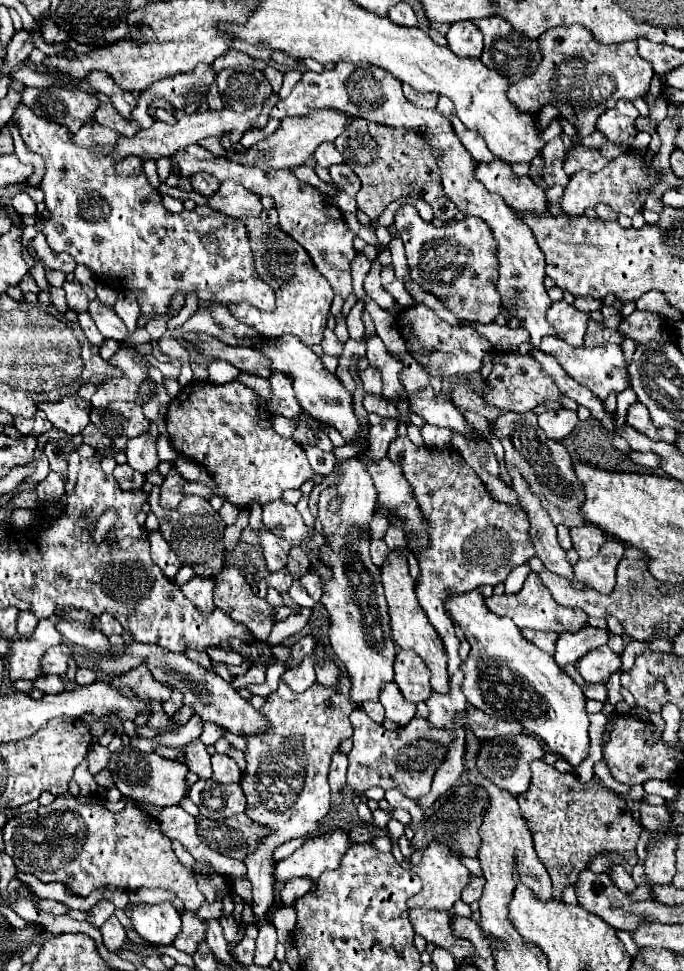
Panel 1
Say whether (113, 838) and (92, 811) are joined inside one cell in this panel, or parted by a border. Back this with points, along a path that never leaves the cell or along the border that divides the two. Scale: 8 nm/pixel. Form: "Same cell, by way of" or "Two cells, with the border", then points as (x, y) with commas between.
Same cell, by way of (107, 823)

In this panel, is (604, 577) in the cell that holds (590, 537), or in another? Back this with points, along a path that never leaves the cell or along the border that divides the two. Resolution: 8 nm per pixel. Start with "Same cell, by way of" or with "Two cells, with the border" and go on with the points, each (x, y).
Two cells, with the border (580, 559), (589, 559), (593, 558), (593, 556), (597, 556), (600, 547), (605, 543), (605, 540), (607, 538)

